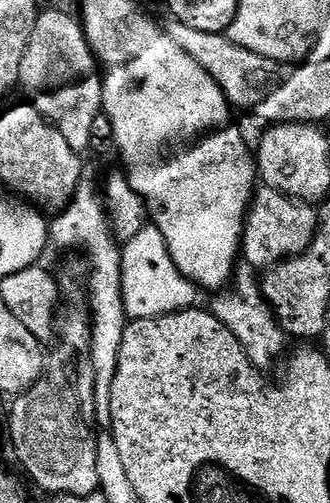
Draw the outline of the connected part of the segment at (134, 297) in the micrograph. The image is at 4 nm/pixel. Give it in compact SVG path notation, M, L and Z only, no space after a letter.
M147 224L145 229L126 241L121 253L123 303L129 320L165 317L170 313L191 308L197 302L197 290L178 271L177 265L170 258L162 233L155 225Z

